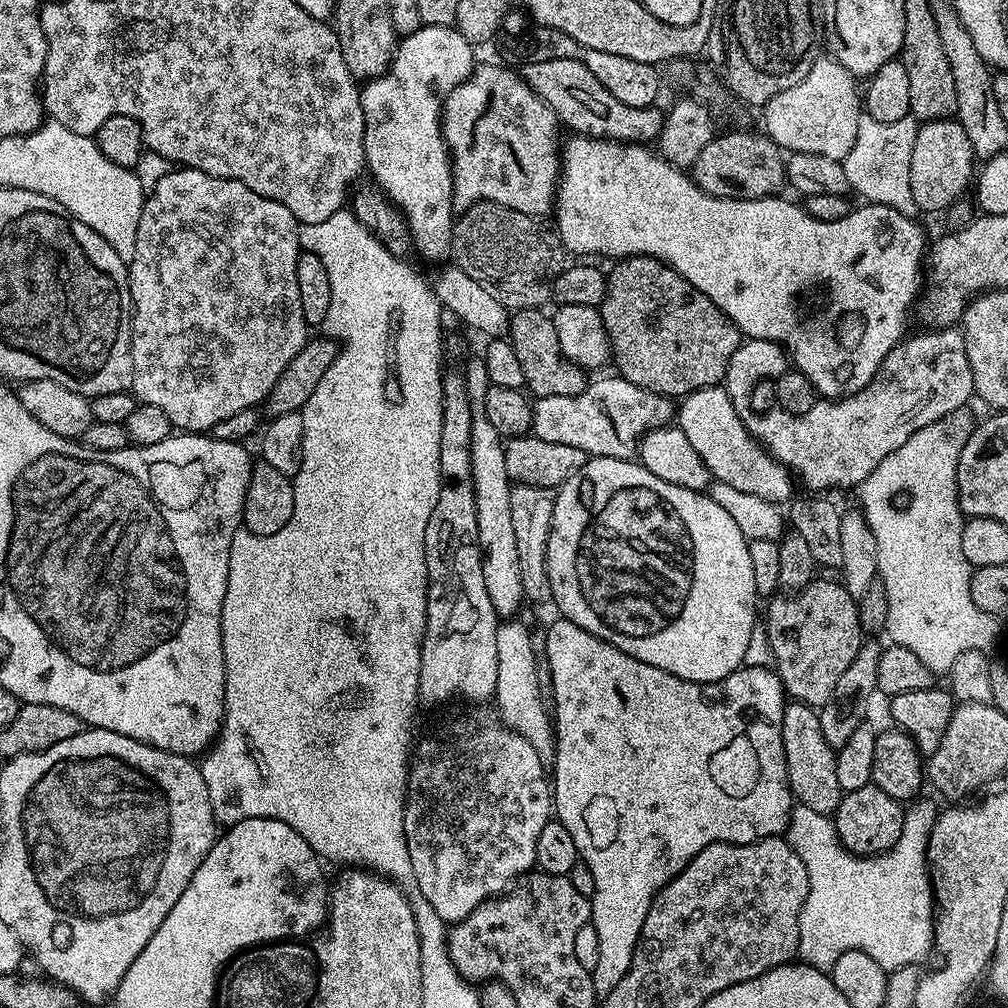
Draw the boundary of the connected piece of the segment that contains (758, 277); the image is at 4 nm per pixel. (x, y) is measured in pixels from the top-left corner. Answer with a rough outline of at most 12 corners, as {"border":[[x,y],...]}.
{"border":[[573,135],[555,231],[652,256],[817,397],[905,339],[924,232],[706,194],[643,144]]}

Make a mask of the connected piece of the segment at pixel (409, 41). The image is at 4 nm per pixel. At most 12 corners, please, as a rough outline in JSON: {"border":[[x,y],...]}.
{"border":[[423,25],[360,88],[364,163],[413,241],[451,229],[444,102],[474,71]]}

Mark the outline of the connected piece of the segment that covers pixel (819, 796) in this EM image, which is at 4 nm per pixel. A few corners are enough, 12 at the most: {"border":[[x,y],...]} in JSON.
{"border":[[785,703],[782,746],[793,801],[832,816],[837,751],[819,711]]}

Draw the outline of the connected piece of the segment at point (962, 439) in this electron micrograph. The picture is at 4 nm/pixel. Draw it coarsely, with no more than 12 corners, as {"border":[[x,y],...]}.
{"border":[[967,407],[904,447],[904,572],[887,639],[947,674],[1001,621],[970,598],[958,458]]}

